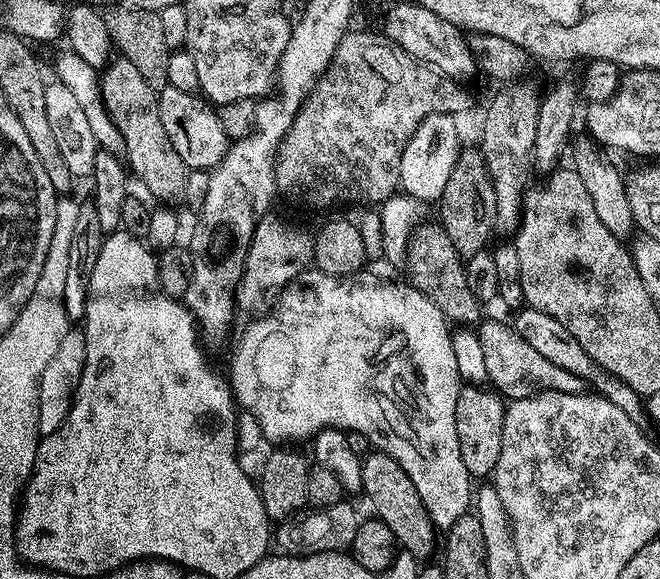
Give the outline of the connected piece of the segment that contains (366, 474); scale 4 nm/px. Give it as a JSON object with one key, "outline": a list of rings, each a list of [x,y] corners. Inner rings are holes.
{"outline":[[[379,454],[380,456],[363,457],[361,478],[363,480],[362,492],[368,495],[372,508],[377,517],[383,520],[386,526],[396,535],[397,545],[404,548],[412,556],[424,560],[436,548],[437,525],[433,524],[428,514],[428,507],[418,494],[414,482],[400,469],[400,463],[393,456]]]}

